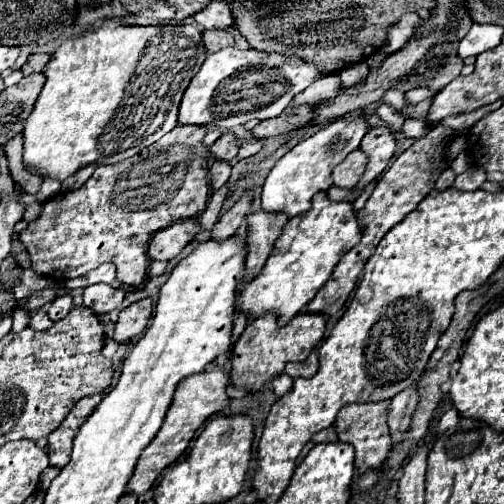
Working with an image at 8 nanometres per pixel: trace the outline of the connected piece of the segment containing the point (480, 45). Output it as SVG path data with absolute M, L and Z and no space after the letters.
M473 24L465 38L459 42L459 56L477 56L501 42L503 28L497 24Z

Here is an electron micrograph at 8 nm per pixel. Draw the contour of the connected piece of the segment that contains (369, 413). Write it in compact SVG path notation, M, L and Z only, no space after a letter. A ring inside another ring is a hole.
M377 400L377 402L365 402L365 404L347 404L339 410L335 420L335 430L341 442L349 442L355 448L355 468L359 472L365 472L367 468L377 468L385 462L389 454L389 426L387 426L387 414L389 414L389 400Z

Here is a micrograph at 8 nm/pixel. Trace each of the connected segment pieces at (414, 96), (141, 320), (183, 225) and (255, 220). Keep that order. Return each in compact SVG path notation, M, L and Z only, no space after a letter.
M413 88L407 92L405 92L405 98L407 98L407 102L409 104L417 104L417 102L421 102L421 100L425 100L425 98L431 98L437 92L433 92L428 88Z
M143 298L139 302L133 302L131 306L127 306L123 312L119 312L113 340L121 344L121 342L127 342L127 340L139 336L147 328L151 314L153 314L151 298Z
M181 220L177 224L171 224L169 228L157 232L149 244L149 258L151 260L171 260L175 258L187 242L193 240L193 236L201 232L197 220Z
M257 210L247 218L247 222L249 222L247 240L249 240L251 250L245 262L245 270L247 270L245 282L249 282L249 278L257 276L263 270L273 250L275 240L279 238L283 226L287 224L287 218L285 216L265 216L265 212Z

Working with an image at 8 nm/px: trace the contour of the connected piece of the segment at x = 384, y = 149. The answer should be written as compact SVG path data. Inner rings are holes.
M375 126L365 134L365 140L361 140L361 148L367 152L369 164L367 164L367 170L365 170L361 182L357 184L353 196L347 198L349 202L353 202L359 196L359 192L387 168L389 160L395 154L395 136L387 126Z

